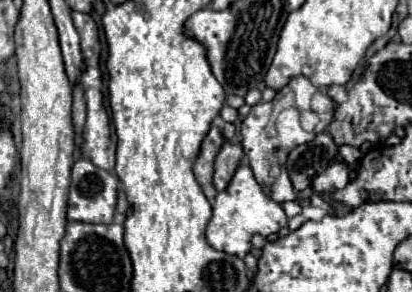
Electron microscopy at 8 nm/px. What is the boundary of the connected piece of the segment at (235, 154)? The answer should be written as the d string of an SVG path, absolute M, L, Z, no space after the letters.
M239 143L221 145L221 149L215 157L215 173L213 173L213 185L217 191L223 191L229 185L241 159L243 159L243 149Z

